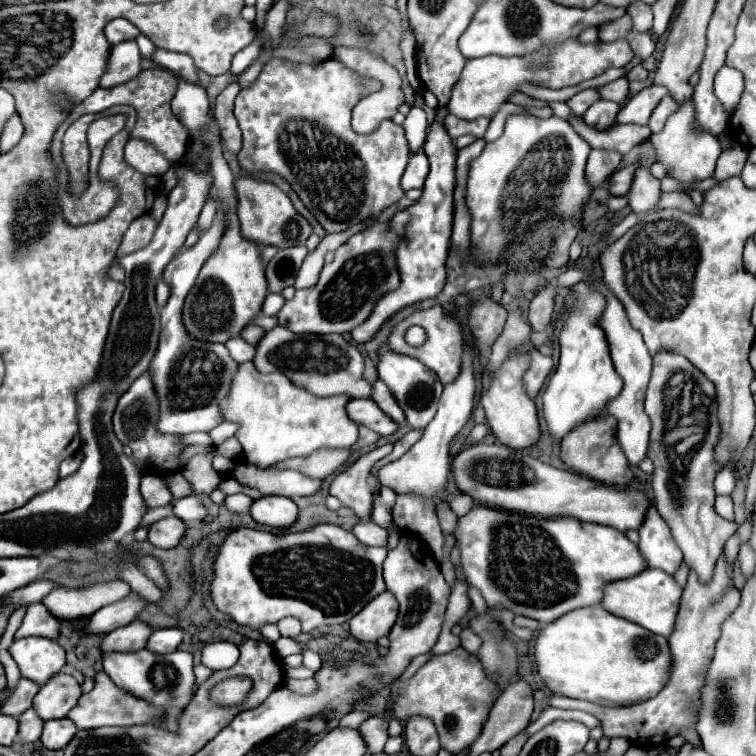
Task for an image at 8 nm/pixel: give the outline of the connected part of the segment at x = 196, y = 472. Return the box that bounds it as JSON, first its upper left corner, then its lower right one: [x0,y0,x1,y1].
[182,454,224,494]

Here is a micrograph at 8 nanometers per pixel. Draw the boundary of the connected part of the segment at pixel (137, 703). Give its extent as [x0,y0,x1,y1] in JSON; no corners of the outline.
[68,672,158,728]

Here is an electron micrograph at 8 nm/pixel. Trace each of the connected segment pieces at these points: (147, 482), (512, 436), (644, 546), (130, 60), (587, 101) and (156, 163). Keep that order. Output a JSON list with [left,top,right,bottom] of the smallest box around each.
[[140,474,172,508],[480,354,540,450],[638,508,682,576],[100,40,140,86],[568,88,600,116],[124,140,170,176]]

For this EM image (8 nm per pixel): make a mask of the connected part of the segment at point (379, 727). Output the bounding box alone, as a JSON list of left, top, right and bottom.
[358,716,388,754]

